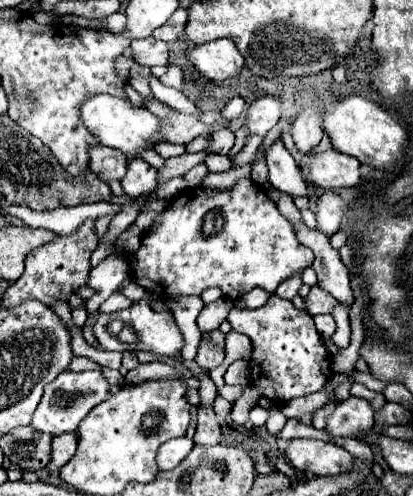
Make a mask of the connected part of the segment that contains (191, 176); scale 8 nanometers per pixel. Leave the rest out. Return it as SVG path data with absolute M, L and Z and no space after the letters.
M197 164L195 168L191 168L183 178L185 178L185 182L187 182L187 186L189 188L197 188L197 186L201 186L201 180L207 176L207 166L205 164Z

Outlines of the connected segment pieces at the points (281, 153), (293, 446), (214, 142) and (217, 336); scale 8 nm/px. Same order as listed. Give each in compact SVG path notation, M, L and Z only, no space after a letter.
M281 140L273 142L267 150L267 166L269 166L269 182L289 194L289 196L307 196L307 184L303 180L301 168L297 166L295 158L289 154L289 150L283 146Z
M291 440L283 446L283 452L295 470L313 476L339 476L353 468L353 456L333 442Z
M227 128L227 130L221 130L217 134L211 136L211 144L207 148L209 154L229 154L229 150L233 148L235 144L235 136L233 132Z
M213 330L211 332L211 344L201 342L195 362L203 370L213 370L215 366L219 366L223 362L223 358L225 358L225 334L221 330Z

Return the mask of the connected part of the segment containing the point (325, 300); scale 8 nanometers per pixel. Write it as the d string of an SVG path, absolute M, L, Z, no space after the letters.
M315 286L315 288L311 288L309 296L305 298L305 304L307 304L307 312L311 316L317 316L317 314L331 314L333 308L337 306L337 300L333 296L329 296L329 292Z

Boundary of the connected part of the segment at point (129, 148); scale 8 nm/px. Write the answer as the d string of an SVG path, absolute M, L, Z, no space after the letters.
M109 94L91 96L81 108L81 118L85 126L101 140L103 146L123 152L127 160L135 158L141 150L153 148L153 144L157 142L155 136L159 134L159 118L153 116L147 108L135 108L129 100L123 98L113 98Z

